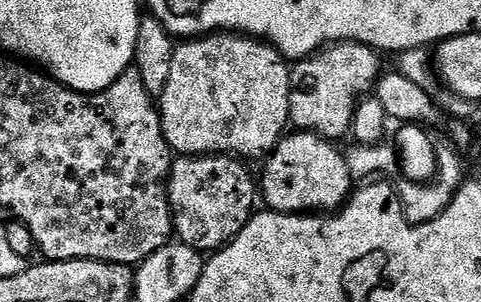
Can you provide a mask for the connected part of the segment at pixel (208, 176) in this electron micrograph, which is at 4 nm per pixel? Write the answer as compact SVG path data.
M191 155L171 162L168 198L177 242L201 253L213 253L238 236L256 211L256 183L250 180L246 167L233 155Z

